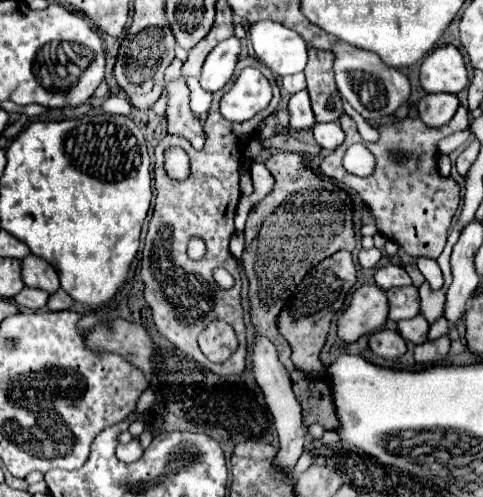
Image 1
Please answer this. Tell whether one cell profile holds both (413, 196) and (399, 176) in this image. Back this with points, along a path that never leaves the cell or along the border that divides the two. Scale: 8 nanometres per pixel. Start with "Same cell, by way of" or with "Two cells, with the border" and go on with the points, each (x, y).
Same cell, by way of (411, 198)

